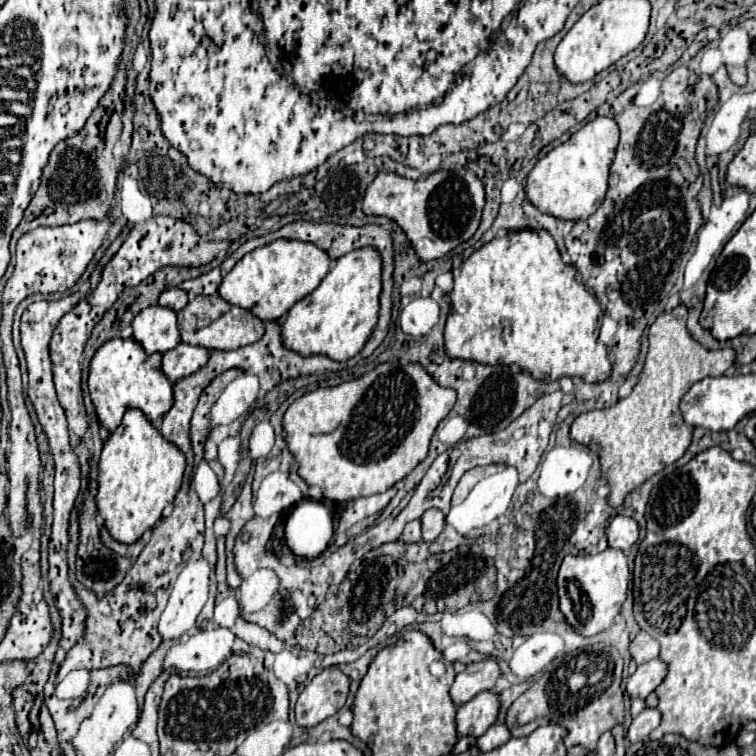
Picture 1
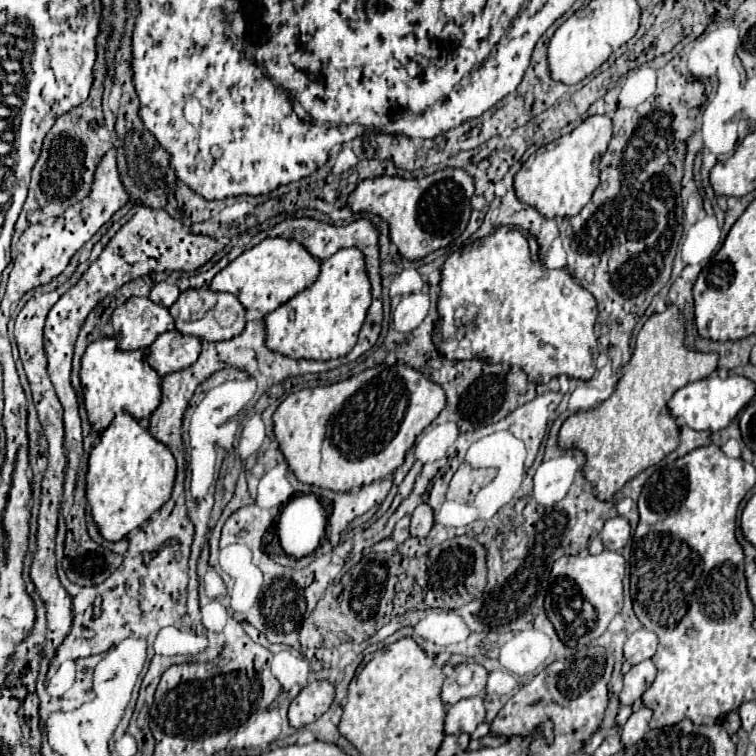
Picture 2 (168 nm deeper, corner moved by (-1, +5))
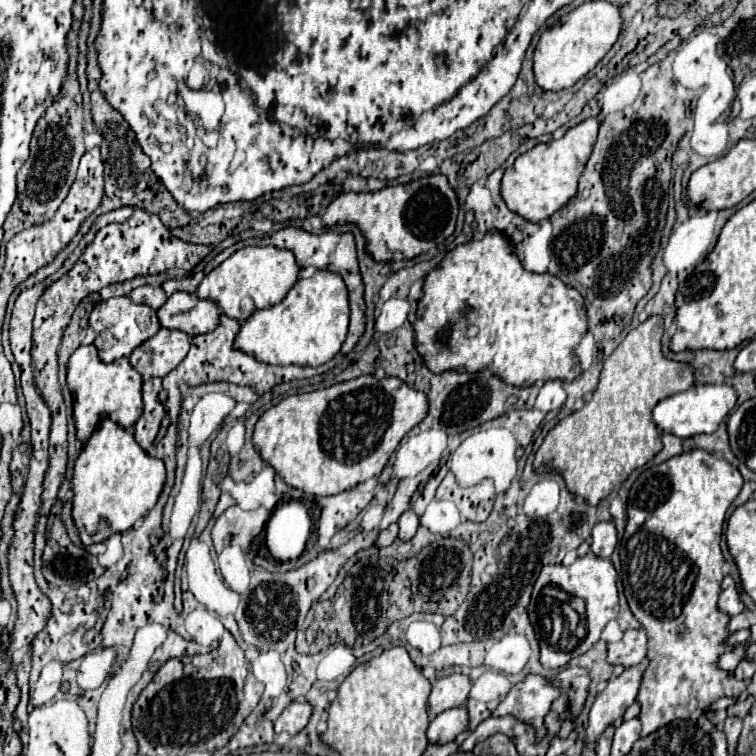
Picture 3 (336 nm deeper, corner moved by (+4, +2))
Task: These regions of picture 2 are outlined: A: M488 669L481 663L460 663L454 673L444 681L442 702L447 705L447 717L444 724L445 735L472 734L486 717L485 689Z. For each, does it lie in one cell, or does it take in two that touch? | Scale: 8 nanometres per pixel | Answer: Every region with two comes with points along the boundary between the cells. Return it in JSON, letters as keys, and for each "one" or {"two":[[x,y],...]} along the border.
{"A":{"two":[[483,695],[476,694],[468,698],[461,698],[447,706]]}}

